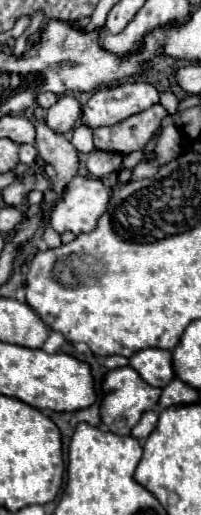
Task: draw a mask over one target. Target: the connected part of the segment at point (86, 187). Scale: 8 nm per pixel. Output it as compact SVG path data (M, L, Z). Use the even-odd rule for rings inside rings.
M76 174L64 188L62 196L54 204L50 212L50 226L62 234L64 230L70 230L74 234L80 232L90 232L96 226L96 220L106 212L108 208L108 188L104 186L102 180L92 178L92 176L80 176Z

